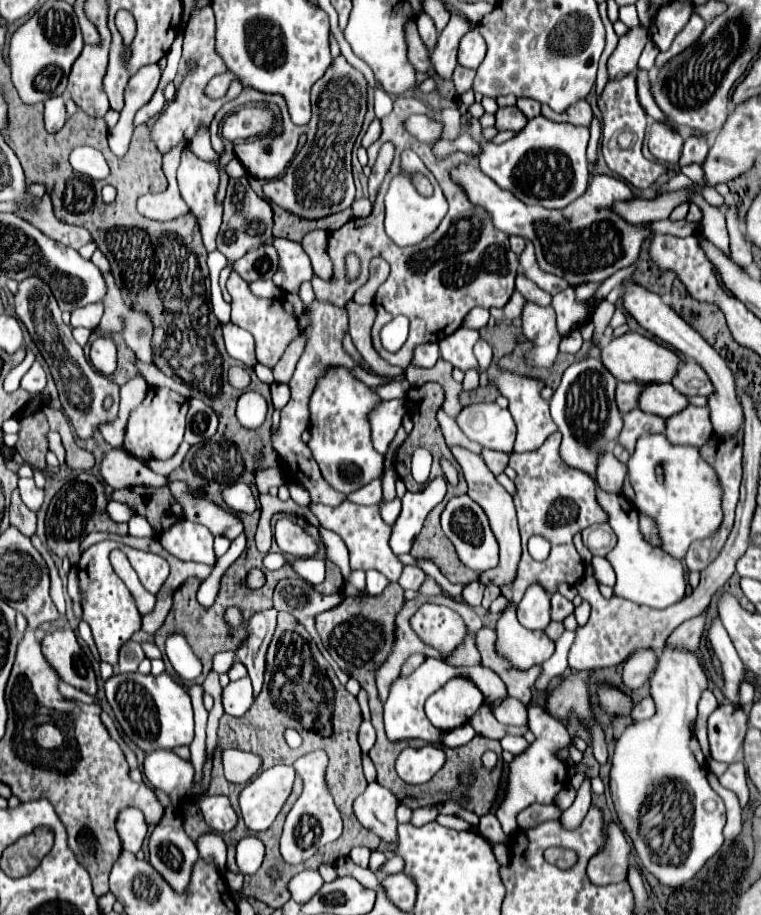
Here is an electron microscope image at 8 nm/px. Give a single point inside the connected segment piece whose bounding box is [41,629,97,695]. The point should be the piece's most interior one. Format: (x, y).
(61, 650)

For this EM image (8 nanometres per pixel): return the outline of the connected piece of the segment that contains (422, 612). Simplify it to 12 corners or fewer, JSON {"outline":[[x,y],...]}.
{"outline":[[423,603],[411,629],[449,657],[469,633],[455,611]]}

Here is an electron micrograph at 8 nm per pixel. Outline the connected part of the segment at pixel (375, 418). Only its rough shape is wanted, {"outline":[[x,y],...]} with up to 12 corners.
{"outline":[[405,399],[381,401],[367,415],[381,455],[407,413]]}

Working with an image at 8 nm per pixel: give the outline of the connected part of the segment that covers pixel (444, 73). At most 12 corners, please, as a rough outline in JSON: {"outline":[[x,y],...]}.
{"outline":[[451,17],[431,51],[431,67],[449,79],[457,65],[457,41],[469,23]]}

